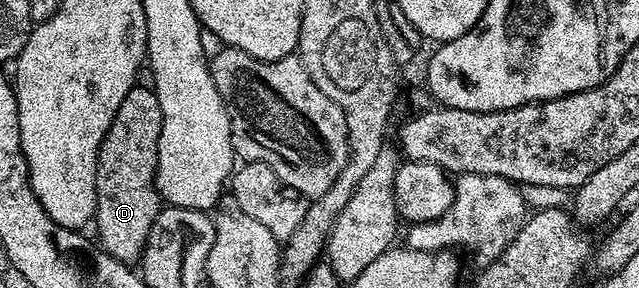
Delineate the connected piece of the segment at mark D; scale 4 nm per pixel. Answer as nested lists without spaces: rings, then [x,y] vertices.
[[[137,85],[130,89],[130,93],[126,93],[126,97],[122,97],[122,105],[118,105],[118,113],[114,113],[114,121],[104,135],[98,153],[94,228],[100,234],[99,246],[102,250],[129,265],[135,264],[144,252],[144,243],[162,206],[160,192],[156,189],[158,137],[161,133],[162,109],[158,105],[155,90],[148,85]]]

